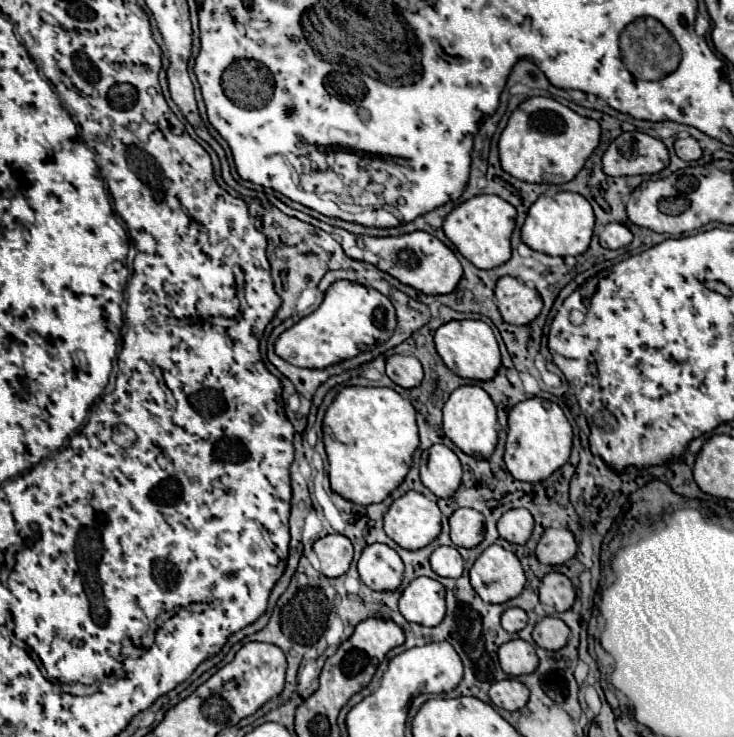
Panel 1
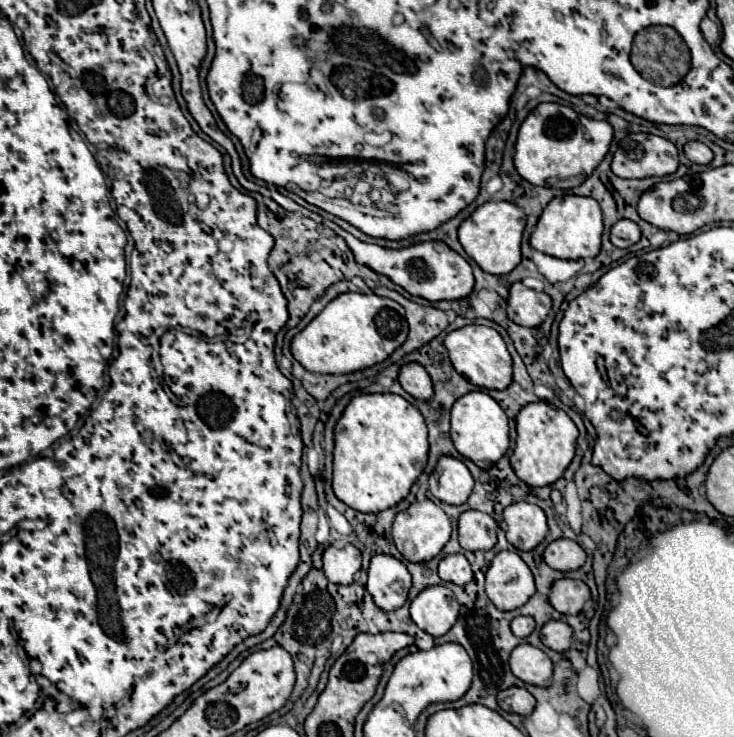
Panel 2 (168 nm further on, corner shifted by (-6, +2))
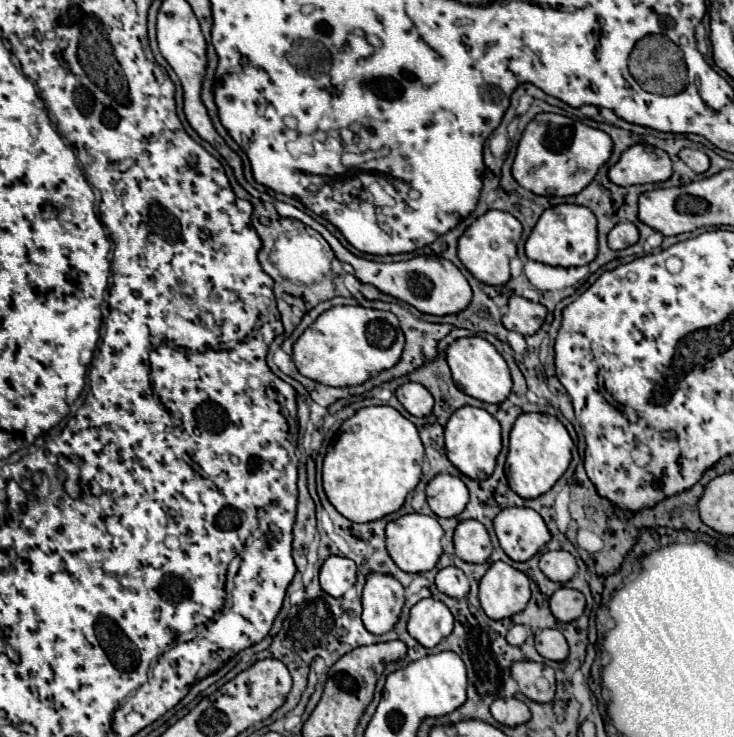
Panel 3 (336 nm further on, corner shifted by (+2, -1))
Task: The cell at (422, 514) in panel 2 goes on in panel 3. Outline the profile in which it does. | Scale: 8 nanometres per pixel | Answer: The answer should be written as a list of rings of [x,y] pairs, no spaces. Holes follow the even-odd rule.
[[[414,512],[414,514],[406,514],[406,516],[400,516],[392,522],[388,522],[386,548],[388,548],[388,554],[392,556],[394,564],[400,570],[404,570],[404,572],[428,572],[436,566],[436,562],[442,554],[442,546],[440,546],[442,536],[444,536],[444,530],[434,516]]]

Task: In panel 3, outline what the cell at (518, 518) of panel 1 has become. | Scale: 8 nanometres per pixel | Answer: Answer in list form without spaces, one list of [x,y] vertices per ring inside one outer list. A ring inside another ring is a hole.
[[[504,508],[494,518],[494,530],[502,550],[514,562],[530,560],[550,540],[542,516],[532,508]]]

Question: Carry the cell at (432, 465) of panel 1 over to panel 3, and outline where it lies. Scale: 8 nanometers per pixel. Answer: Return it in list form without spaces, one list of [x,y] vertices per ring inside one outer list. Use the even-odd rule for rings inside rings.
[[[448,472],[436,474],[428,482],[426,494],[428,494],[428,506],[432,508],[432,512],[442,518],[458,516],[468,504],[466,484],[458,476],[452,476]]]

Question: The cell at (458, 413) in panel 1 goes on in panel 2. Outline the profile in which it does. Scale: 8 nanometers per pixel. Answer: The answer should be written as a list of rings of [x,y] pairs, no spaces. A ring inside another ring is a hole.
[[[472,391],[460,397],[452,407],[452,441],[456,451],[476,463],[480,469],[490,469],[510,445],[508,439],[508,417],[500,405],[486,393],[486,391]]]

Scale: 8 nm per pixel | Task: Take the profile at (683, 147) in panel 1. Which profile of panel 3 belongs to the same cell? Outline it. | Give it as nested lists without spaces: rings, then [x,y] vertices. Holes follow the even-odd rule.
[[[684,148],[684,150],[680,150],[680,160],[686,164],[686,166],[690,166],[694,172],[698,172],[698,174],[702,174],[702,172],[706,172],[708,170],[708,166],[710,166],[710,160],[708,160],[708,156],[704,154],[704,152],[700,152],[700,150],[692,150],[692,148]]]

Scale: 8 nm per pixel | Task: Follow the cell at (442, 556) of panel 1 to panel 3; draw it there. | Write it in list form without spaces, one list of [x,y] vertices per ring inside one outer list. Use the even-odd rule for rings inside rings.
[[[446,566],[436,574],[436,588],[452,598],[464,598],[470,590],[470,584],[460,568]]]

